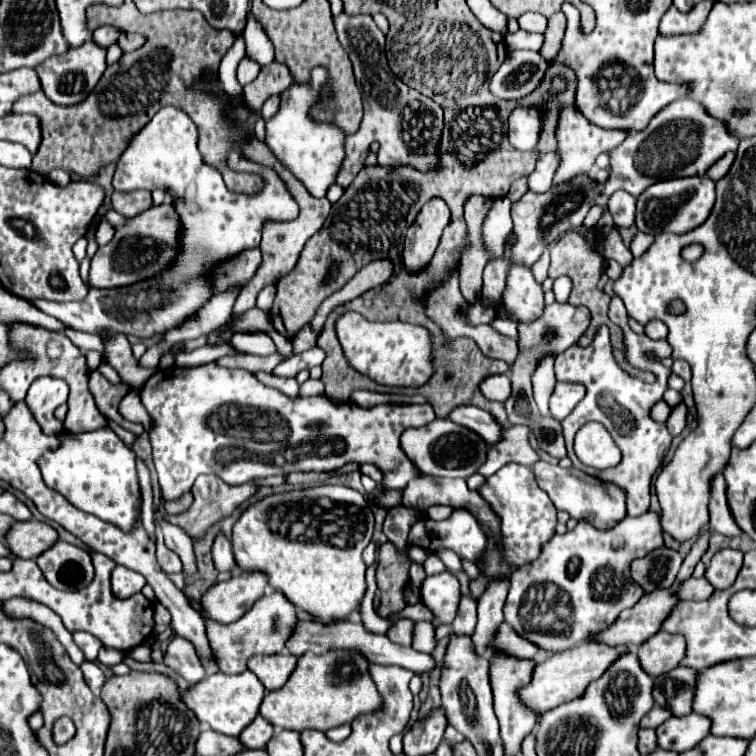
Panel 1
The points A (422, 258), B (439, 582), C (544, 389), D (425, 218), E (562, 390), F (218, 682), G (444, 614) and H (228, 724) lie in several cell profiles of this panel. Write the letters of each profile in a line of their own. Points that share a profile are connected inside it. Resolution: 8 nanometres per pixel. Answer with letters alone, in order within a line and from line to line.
A D
B G
C
E
F H

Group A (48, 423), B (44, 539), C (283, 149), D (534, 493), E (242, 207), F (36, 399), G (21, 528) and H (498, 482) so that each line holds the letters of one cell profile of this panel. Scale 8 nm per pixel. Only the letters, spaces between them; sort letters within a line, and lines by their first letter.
A F
B G
C
D H
E

